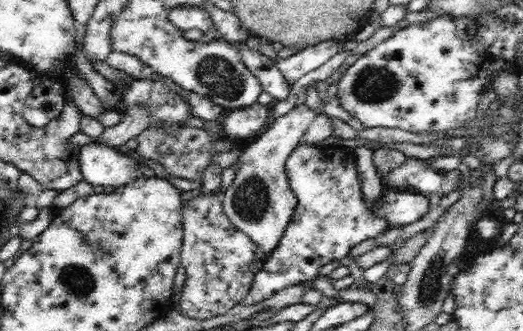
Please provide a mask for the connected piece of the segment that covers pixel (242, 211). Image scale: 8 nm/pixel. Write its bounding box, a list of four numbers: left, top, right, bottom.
[223,103,316,260]

